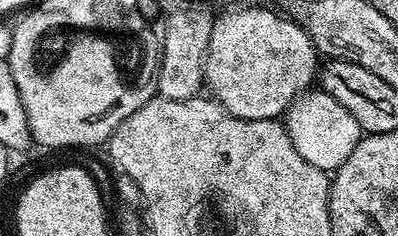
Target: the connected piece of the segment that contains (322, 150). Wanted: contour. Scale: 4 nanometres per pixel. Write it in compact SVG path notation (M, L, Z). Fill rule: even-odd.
M318 89L304 92L294 99L284 112L283 124L297 153L315 168L328 173L344 163L363 136L353 115L333 97Z

